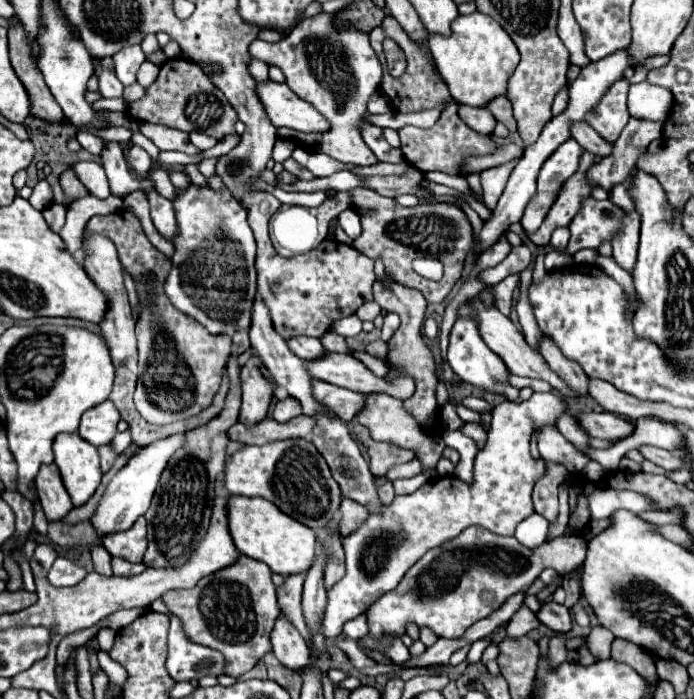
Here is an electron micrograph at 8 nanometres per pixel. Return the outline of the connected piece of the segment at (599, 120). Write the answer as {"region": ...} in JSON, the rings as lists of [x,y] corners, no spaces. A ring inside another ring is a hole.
{"region":[[[622,79],[614,83],[608,93],[604,93],[604,99],[596,103],[596,109],[592,109],[588,117],[584,117],[586,123],[590,123],[604,141],[609,142],[609,137],[610,140],[615,140],[628,123],[630,115],[626,107],[626,95],[628,83]]]}

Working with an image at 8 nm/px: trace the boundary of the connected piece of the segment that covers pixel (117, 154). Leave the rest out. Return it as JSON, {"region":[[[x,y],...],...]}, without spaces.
{"region":[[[110,141],[106,145],[106,149],[102,153],[102,167],[106,171],[106,177],[108,177],[108,183],[110,183],[110,193],[114,197],[124,199],[132,191],[154,189],[154,183],[150,178],[136,181],[130,175],[126,161],[124,161],[124,155],[122,155],[122,147],[116,141]]]}

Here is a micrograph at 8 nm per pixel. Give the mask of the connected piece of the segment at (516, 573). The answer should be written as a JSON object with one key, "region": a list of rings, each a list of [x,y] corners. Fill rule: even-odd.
{"region":[[[468,527],[460,533],[460,537],[454,537],[454,541],[430,549],[412,569],[408,569],[392,593],[380,597],[366,611],[370,635],[376,639],[382,635],[400,637],[406,631],[406,621],[414,621],[418,627],[432,627],[438,637],[458,639],[470,625],[488,617],[508,597],[520,591],[528,591],[528,587],[546,567],[556,569],[558,575],[566,575],[576,565],[582,565],[586,549],[588,539],[574,535],[562,535],[550,543],[542,543],[536,549],[528,549],[514,537],[500,537],[488,529]],[[484,589],[494,591],[494,605],[486,605],[480,599]]]}

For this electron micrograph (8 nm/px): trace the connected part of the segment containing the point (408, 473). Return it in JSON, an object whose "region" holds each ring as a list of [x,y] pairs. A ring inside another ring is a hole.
{"region":[[[410,461],[410,463],[402,463],[402,465],[394,465],[388,473],[386,473],[386,481],[396,481],[396,479],[404,479],[404,477],[414,477],[420,473],[420,463],[418,461]]]}

